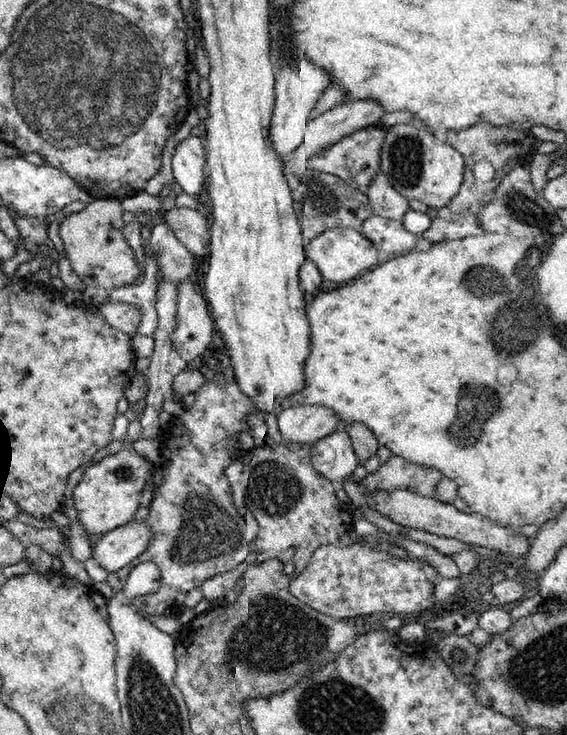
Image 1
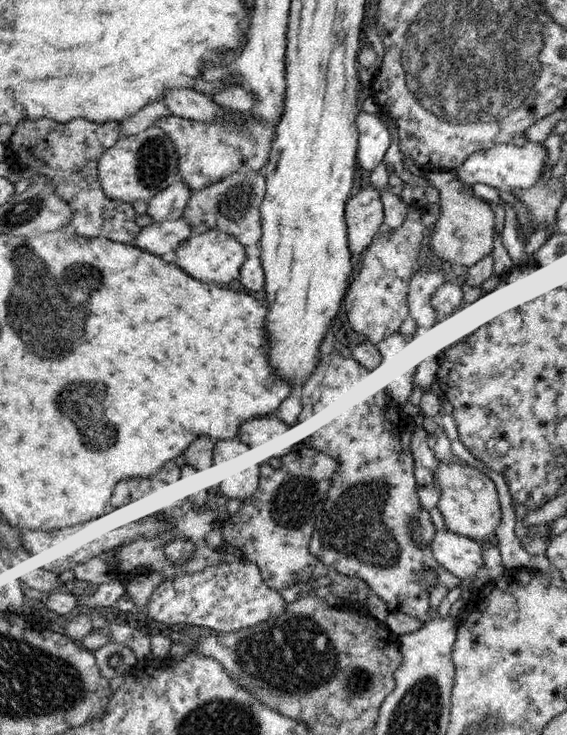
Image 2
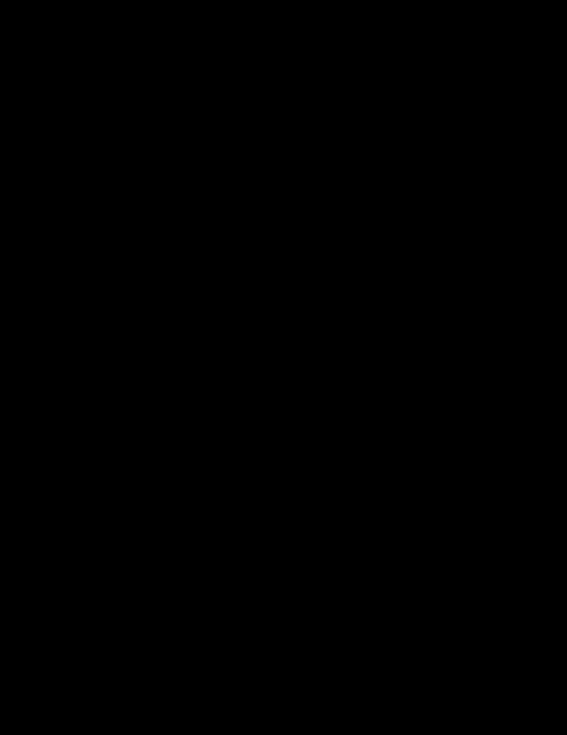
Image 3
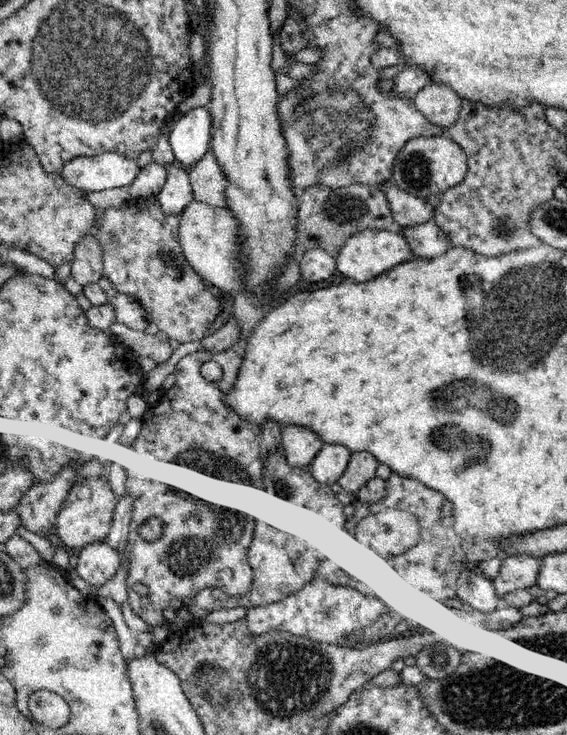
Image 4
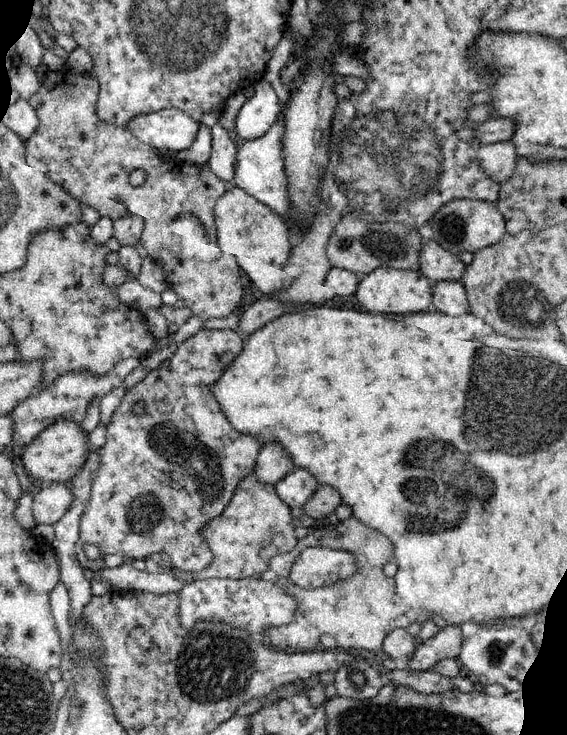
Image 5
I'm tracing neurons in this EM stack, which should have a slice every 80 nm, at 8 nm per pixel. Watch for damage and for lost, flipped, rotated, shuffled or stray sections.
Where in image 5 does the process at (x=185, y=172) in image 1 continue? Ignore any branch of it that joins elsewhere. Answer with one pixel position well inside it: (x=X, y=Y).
(x=258, y=115)

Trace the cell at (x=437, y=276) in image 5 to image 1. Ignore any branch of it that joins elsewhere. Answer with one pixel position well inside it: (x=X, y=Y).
(x=386, y=201)

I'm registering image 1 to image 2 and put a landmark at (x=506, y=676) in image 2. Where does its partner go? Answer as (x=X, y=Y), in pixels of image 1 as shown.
(x=67, y=670)

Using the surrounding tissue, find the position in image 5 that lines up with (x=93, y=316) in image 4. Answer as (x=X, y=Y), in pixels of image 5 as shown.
(x=121, y=269)

